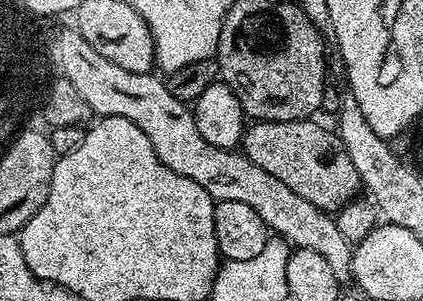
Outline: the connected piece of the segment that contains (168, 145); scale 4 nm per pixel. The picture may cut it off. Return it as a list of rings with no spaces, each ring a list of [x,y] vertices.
[[[69,29],[69,31],[62,32],[60,36],[58,36],[58,34],[55,36],[54,59],[57,64],[60,62],[59,74],[63,76],[63,78],[68,79],[70,81],[70,85],[74,85],[74,89],[78,89],[78,93],[82,93],[82,98],[86,100],[86,105],[90,105],[90,109],[93,113],[100,117],[105,115],[113,115],[114,117],[126,117],[126,121],[130,121],[132,124],[138,125],[144,134],[146,134],[147,139],[150,141],[152,146],[154,146],[154,151],[167,168],[172,169],[174,172],[178,173],[179,176],[190,177],[192,181],[198,182],[198,185],[201,185],[204,189],[206,189],[208,195],[211,196],[215,202],[220,202],[222,200],[239,201],[244,205],[250,205],[258,217],[262,218],[263,223],[269,227],[271,232],[274,232],[277,236],[280,236],[289,244],[292,244],[295,248],[310,248],[316,253],[321,254],[322,257],[324,257],[325,260],[329,262],[330,269],[333,270],[335,279],[338,280],[341,285],[346,285],[353,280],[352,252],[354,249],[353,246],[346,241],[345,237],[342,236],[342,233],[339,232],[335,218],[329,212],[318,209],[316,205],[311,205],[310,201],[306,201],[304,197],[299,196],[298,193],[295,193],[294,189],[287,188],[287,186],[283,184],[282,181],[278,180],[278,177],[271,176],[271,174],[268,173],[266,169],[261,169],[258,167],[258,165],[254,165],[254,163],[250,161],[246,155],[239,153],[237,150],[231,148],[216,147],[214,145],[210,145],[210,143],[206,141],[204,137],[202,137],[201,133],[199,133],[197,129],[196,117],[193,113],[193,110],[187,104],[178,101],[178,99],[174,97],[172,93],[170,93],[167,84],[161,78],[159,80],[155,76],[157,74],[151,72],[130,73],[130,69],[122,69],[122,65],[114,65],[114,61],[106,61],[106,57],[102,57],[98,53],[98,49],[94,49],[91,45],[89,45],[89,43],[85,41],[82,36],[80,36],[80,32],[75,29]]]

